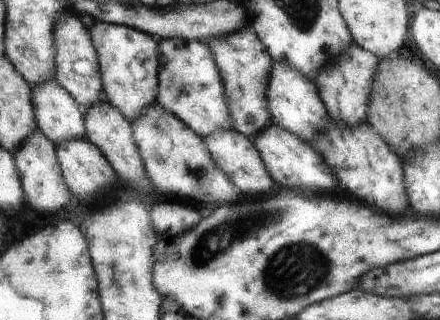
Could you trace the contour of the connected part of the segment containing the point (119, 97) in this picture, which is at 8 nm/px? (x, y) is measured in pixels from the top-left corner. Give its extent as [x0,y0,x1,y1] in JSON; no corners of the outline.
[91,22,158,121]

